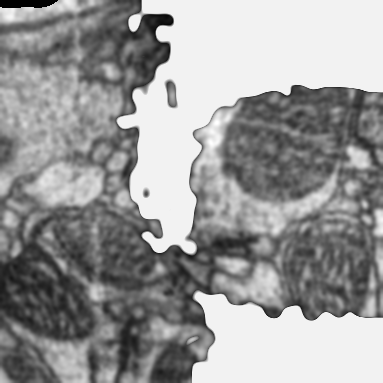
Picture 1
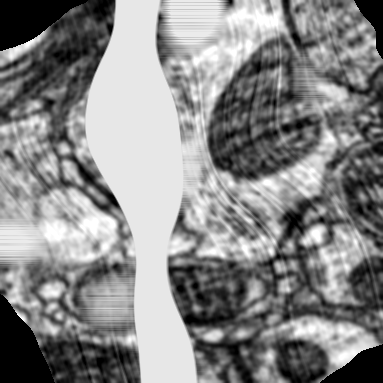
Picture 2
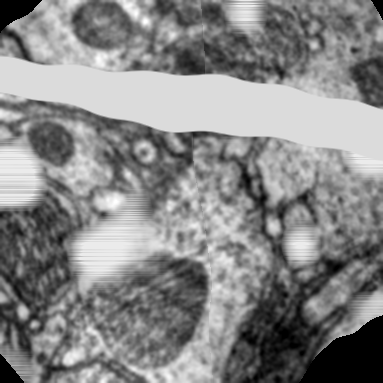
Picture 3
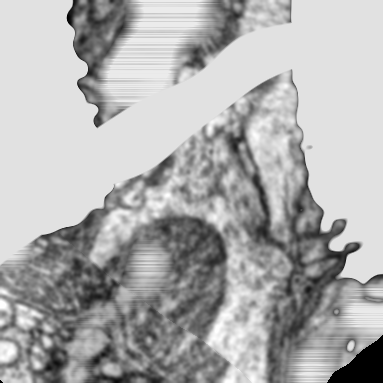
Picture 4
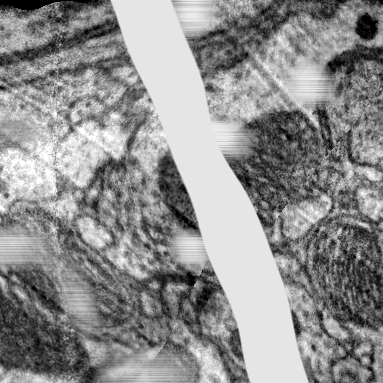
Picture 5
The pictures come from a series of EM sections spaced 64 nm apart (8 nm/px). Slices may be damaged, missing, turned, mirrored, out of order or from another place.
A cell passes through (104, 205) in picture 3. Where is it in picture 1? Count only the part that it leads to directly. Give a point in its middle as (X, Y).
(237, 266)

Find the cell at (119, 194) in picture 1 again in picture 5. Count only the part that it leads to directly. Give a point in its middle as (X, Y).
(93, 233)

